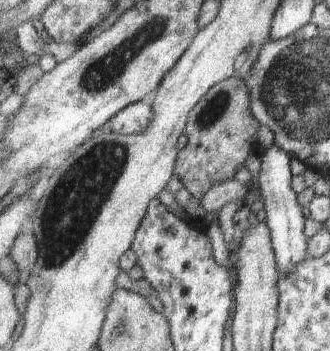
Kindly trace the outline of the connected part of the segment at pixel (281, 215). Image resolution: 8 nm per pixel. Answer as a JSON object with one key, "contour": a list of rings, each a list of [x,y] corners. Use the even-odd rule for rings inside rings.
{"contour":[[[276,142],[266,150],[259,152],[261,158],[261,171],[259,185],[261,196],[265,202],[267,217],[272,234],[272,243],[278,260],[278,271],[284,275],[290,275],[294,269],[308,257],[308,238],[305,236],[305,216],[301,210],[301,204],[297,202],[297,193],[292,189],[291,166],[289,166],[290,154],[283,150]]]}

